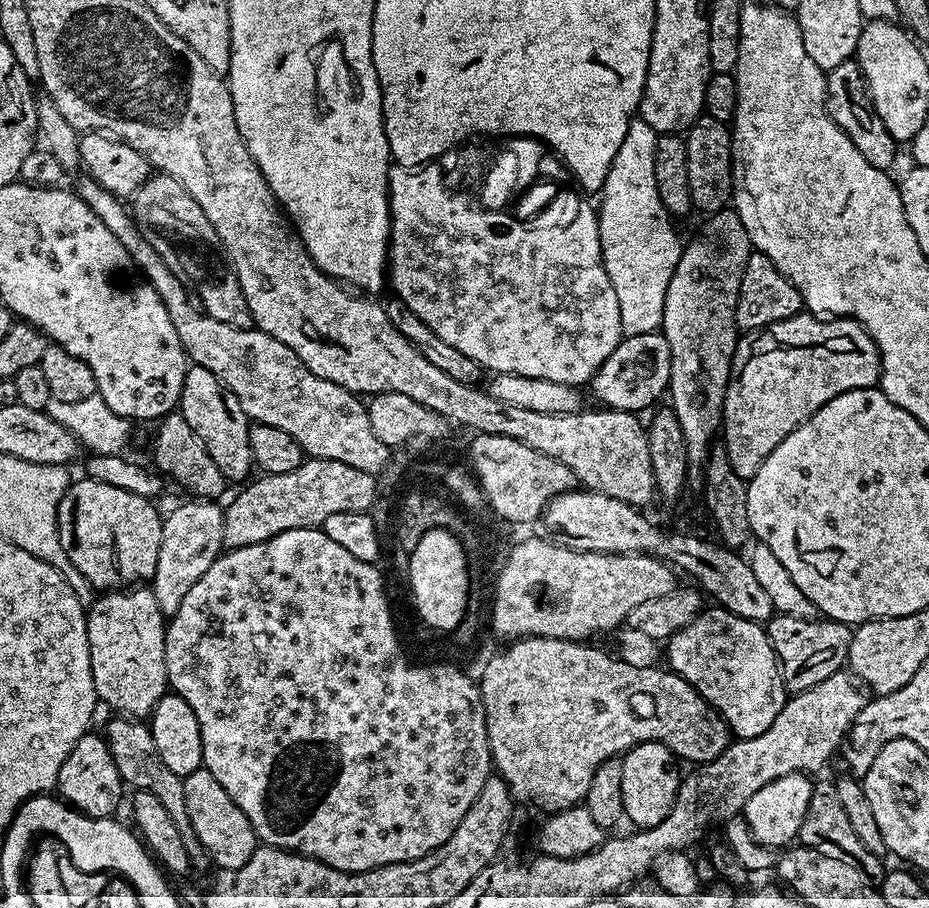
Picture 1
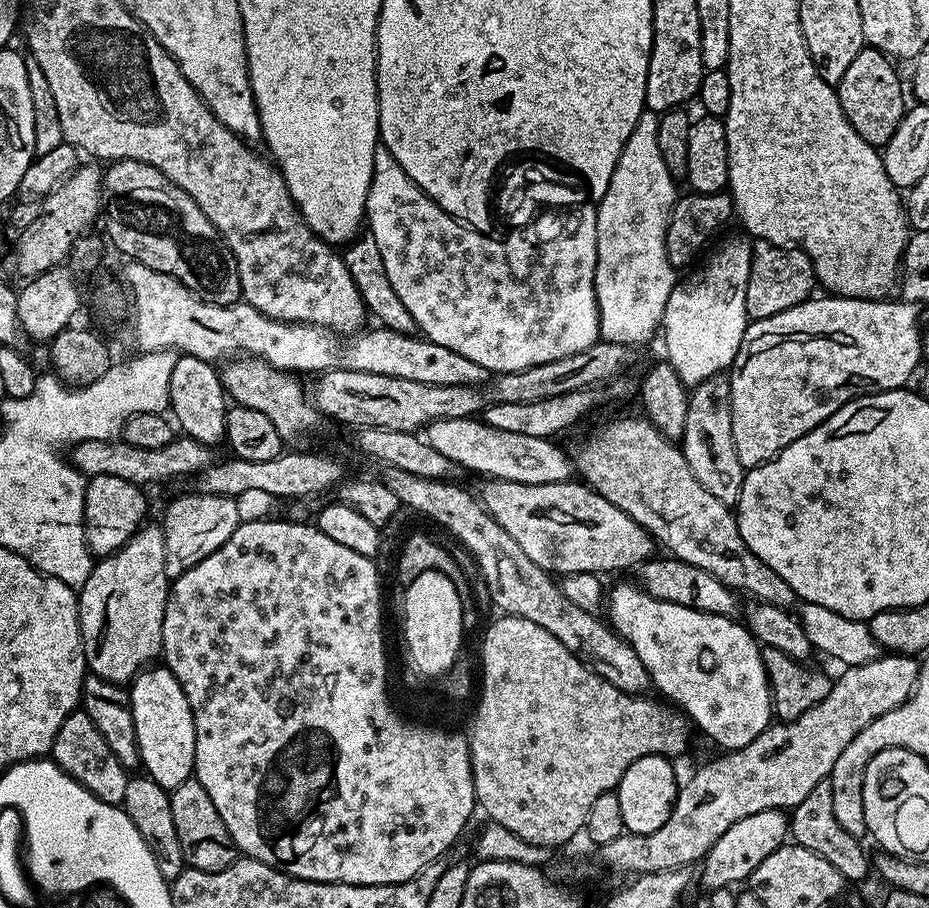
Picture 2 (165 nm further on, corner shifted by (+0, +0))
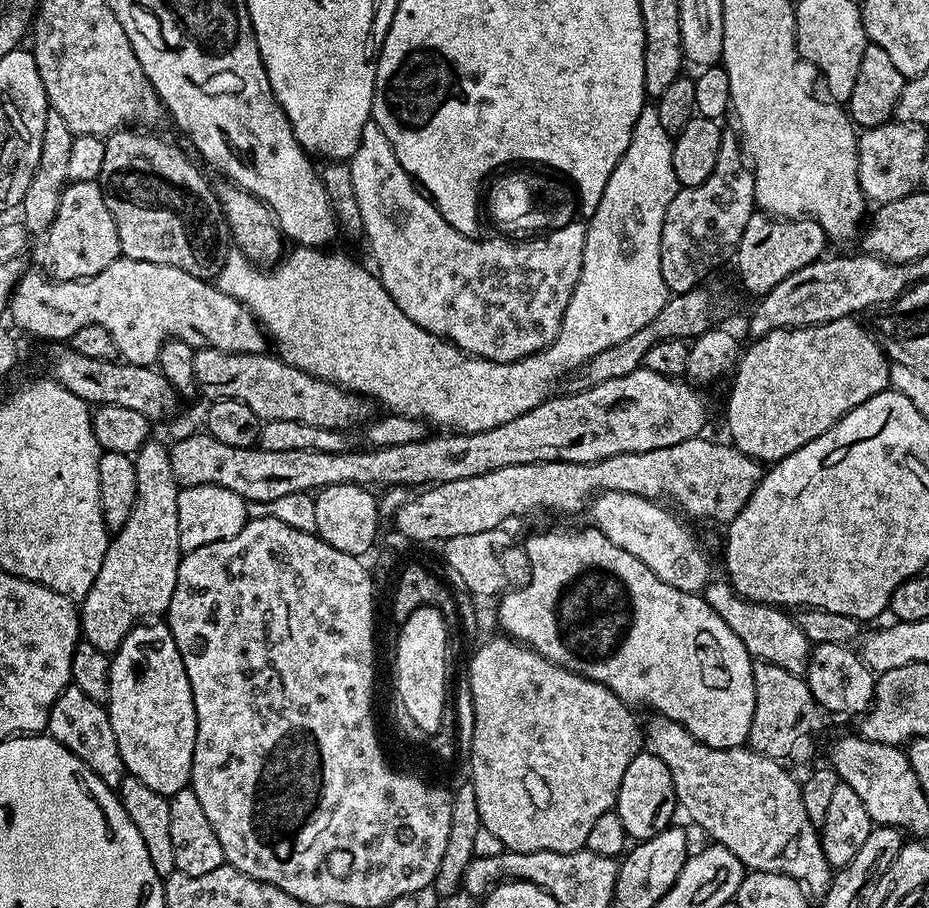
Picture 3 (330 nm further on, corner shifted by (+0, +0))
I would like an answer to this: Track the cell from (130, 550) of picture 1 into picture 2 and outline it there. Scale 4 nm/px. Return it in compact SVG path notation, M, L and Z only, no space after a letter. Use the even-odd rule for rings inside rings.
M94 476L87 481L85 490L84 530L88 542L88 551L93 557L103 558L111 556L119 550L133 534L145 523L144 515L148 512L148 500L144 497L145 489L138 484L125 482L122 478L110 478L109 476Z

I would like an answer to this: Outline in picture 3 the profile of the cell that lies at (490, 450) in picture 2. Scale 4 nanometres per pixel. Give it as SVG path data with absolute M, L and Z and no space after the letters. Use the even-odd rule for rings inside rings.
M604 491L597 493L589 503L588 512L592 514L591 523L614 546L634 554L642 566L650 566L662 582L683 592L703 593L710 583L708 560L700 549L700 544L684 529L683 519L675 520L665 509L665 505L626 491Z

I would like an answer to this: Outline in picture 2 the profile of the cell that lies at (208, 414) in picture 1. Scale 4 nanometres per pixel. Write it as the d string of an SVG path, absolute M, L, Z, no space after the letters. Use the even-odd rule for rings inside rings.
M177 355L174 374L170 374L168 402L171 415L183 435L209 446L216 446L216 443L224 440L226 414L230 404L226 399L221 373L215 363L193 356Z

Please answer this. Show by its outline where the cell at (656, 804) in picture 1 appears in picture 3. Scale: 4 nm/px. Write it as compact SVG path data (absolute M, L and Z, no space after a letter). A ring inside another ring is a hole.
M642 750L626 766L626 774L622 774L622 786L616 795L616 813L622 818L622 826L626 826L629 837L633 841L649 840L673 823L672 815L678 812L674 778L670 778L670 770L666 770L666 762L655 756L653 752Z

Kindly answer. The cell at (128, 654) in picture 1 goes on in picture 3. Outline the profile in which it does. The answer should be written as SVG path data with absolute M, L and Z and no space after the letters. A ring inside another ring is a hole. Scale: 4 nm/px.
M149 442L141 446L134 459L138 478L134 510L130 510L126 526L122 526L119 532L109 539L108 549L102 558L102 570L98 570L94 586L90 586L78 608L83 639L98 646L98 650L109 654L115 653L126 638L126 634L130 634L130 630L137 624L149 618L163 617L167 613L170 598L174 598L174 586L178 582L178 566L182 555L178 542L178 494L181 487L170 470L168 448Z

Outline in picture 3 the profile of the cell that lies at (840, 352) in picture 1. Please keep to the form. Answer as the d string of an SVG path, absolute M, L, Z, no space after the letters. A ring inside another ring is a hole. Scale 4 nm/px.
M845 318L809 328L779 328L753 339L752 345L743 349L731 377L732 389L728 392L728 432L732 435L732 447L771 466L806 446L806 442L814 442L814 438L830 430L860 403L887 389L890 361L875 335L858 321Z

